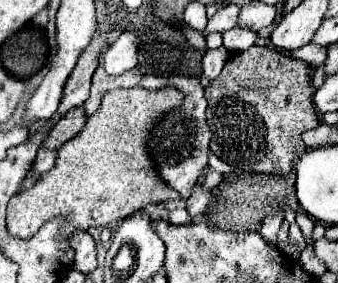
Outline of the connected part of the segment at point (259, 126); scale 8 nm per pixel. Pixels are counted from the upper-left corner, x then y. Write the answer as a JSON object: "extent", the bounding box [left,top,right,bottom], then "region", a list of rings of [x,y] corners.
{"extent":[204,45,320,175],"region":[[[252,45],[250,49],[230,55],[218,79],[214,79],[204,95],[208,99],[208,127],[212,131],[210,149],[216,157],[226,161],[232,167],[238,167],[246,173],[266,173],[266,175],[288,175],[292,171],[294,159],[306,151],[306,143],[302,143],[302,133],[318,127],[320,119],[314,109],[314,87],[310,83],[310,67],[292,59],[290,55],[272,51],[268,47]]]}

